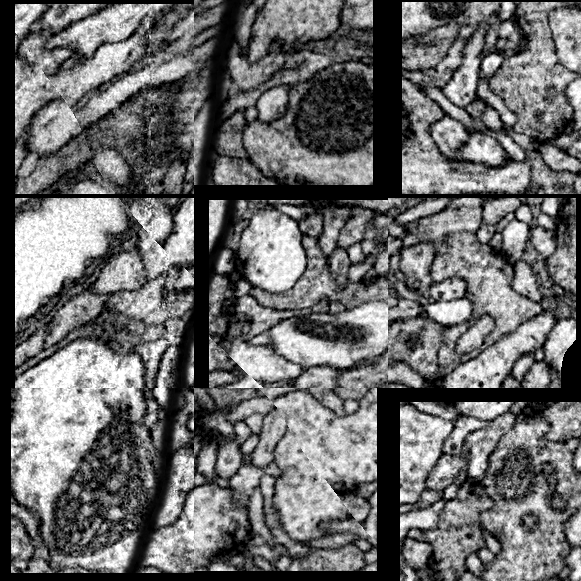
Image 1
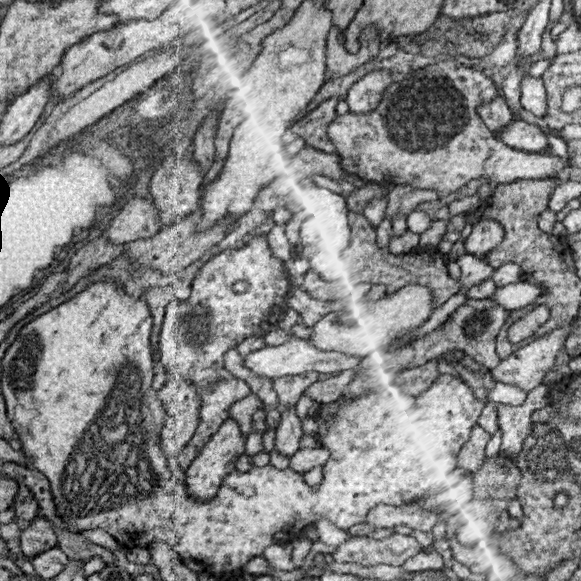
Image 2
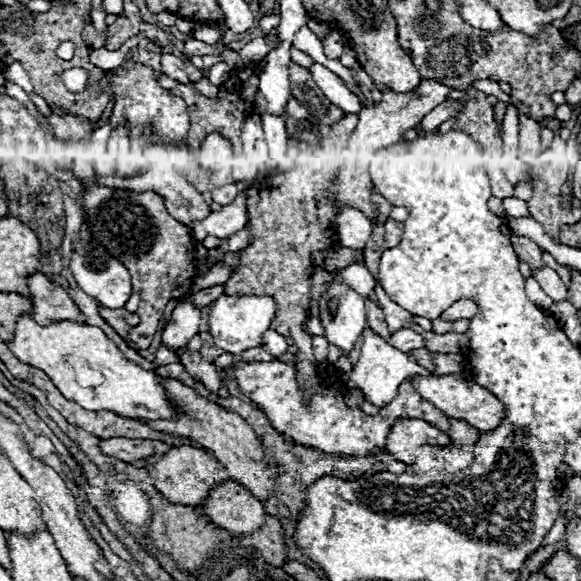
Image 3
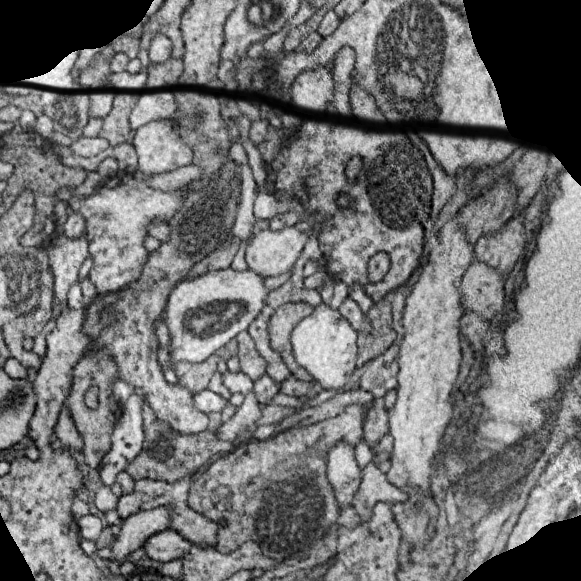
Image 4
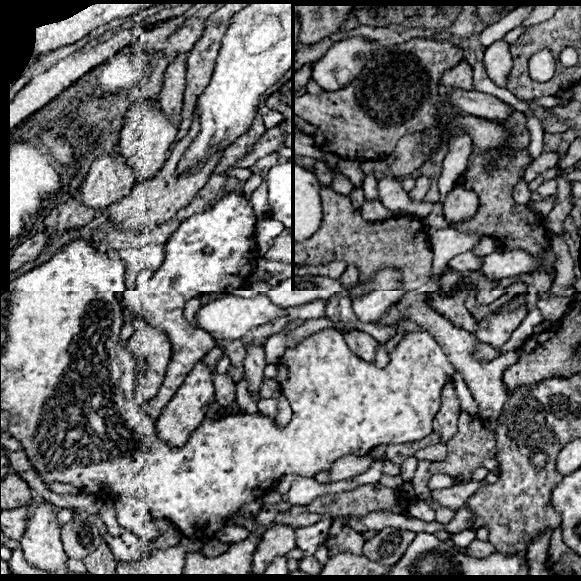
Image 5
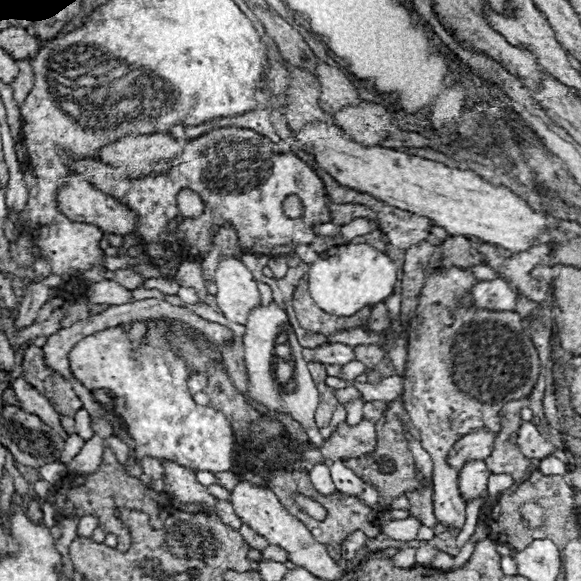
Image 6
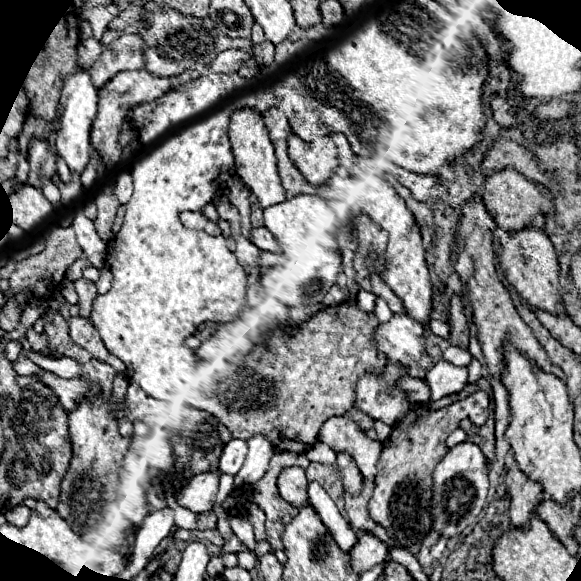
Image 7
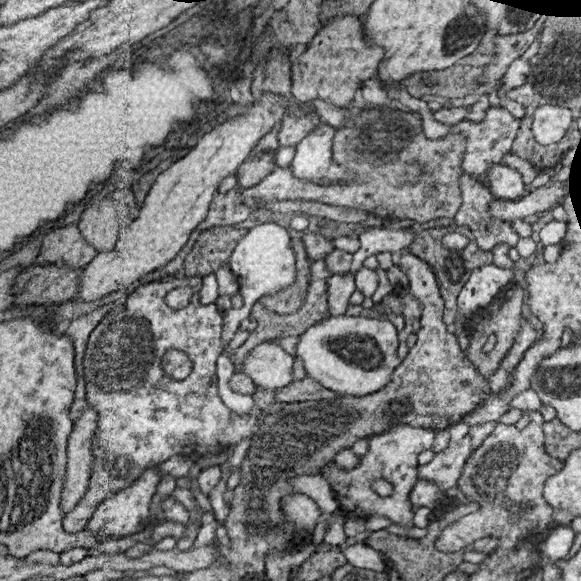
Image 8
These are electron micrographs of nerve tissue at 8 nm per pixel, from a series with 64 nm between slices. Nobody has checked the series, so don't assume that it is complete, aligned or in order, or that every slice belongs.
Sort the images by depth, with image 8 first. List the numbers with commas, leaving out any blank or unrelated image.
8, 4, 6, 1, 2, 5, 3, 7

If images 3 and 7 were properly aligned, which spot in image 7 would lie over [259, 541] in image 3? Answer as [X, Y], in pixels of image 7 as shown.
[506, 150]

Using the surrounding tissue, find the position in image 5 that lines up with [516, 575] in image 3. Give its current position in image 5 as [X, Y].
[12, 437]

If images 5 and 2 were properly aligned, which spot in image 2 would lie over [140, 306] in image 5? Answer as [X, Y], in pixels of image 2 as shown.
[177, 350]

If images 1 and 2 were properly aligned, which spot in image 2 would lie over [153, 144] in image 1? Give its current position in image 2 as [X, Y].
[180, 124]

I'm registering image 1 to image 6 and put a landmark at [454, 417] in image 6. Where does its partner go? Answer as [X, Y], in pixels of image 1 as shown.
[420, 163]

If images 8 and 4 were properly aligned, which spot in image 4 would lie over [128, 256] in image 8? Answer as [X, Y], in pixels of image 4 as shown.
[444, 270]

